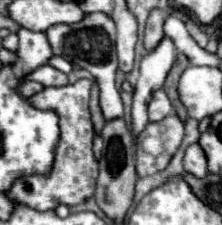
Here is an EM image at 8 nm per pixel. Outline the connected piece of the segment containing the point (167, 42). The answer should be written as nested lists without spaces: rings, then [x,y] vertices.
[[[164,36],[156,48],[148,50],[140,64],[140,78],[134,88],[134,102],[132,102],[132,130],[140,134],[148,124],[148,104],[156,90],[164,86],[164,80],[176,60],[176,46],[174,42]]]

